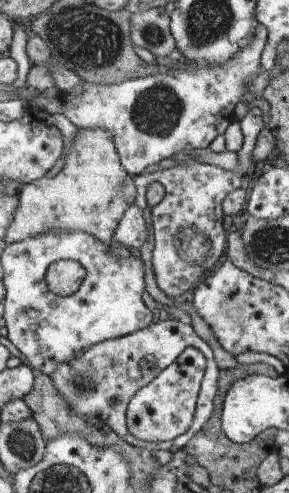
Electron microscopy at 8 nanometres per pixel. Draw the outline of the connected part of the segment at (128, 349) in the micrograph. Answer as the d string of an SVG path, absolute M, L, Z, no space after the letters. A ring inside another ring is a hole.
M186 319L155 321L154 324L149 324L146 328L132 332L132 334L94 344L93 347L79 353L70 362L58 364L52 374L52 379L58 392L65 397L66 401L69 401L74 414L99 418L129 445L146 450L171 453L184 449L186 443L190 442L197 432L201 431L207 420L210 420L213 408L212 400L218 392L218 366L216 366L216 360L212 360L212 350L204 340L200 340L196 336L196 332L192 330L192 325L186 326ZM188 347L196 348L206 359L206 370L201 382L202 388L197 396L194 418L190 428L178 438L170 441L150 443L136 438L127 426L126 410L130 399L140 388L150 384Z

